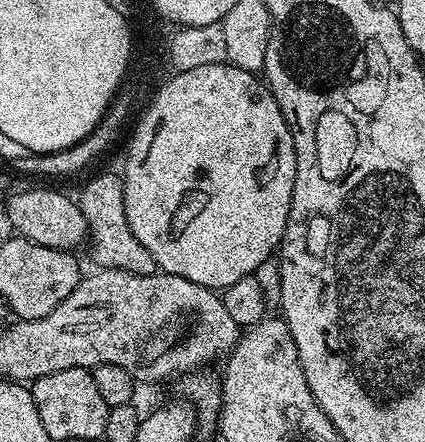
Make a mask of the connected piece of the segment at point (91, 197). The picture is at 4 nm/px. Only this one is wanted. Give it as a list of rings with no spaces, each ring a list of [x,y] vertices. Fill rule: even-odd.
[[[101,172],[93,176],[81,188],[79,203],[81,213],[89,227],[87,237],[88,247],[93,247],[93,260],[98,269],[114,268],[127,270],[131,274],[153,276],[158,272],[155,258],[147,251],[147,246],[131,234],[131,226],[127,226],[127,210],[123,202],[124,179],[113,172]]]

